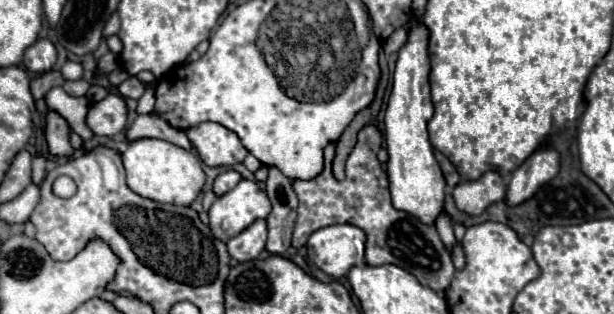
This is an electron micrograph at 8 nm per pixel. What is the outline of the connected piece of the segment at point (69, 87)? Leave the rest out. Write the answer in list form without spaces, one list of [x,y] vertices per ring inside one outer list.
[[[79,79],[79,81],[65,81],[63,89],[65,89],[69,95],[73,95],[73,97],[83,97],[83,95],[87,93],[87,89],[89,89],[89,83],[83,81],[83,79]]]

